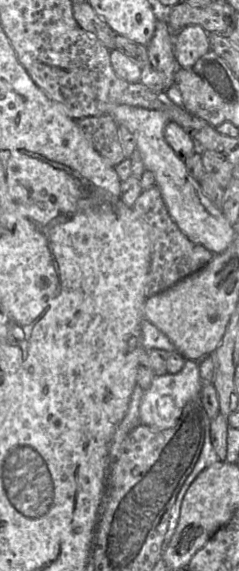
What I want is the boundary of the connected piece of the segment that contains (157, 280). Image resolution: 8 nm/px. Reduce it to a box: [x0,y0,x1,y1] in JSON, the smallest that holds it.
[132,186,214,298]

